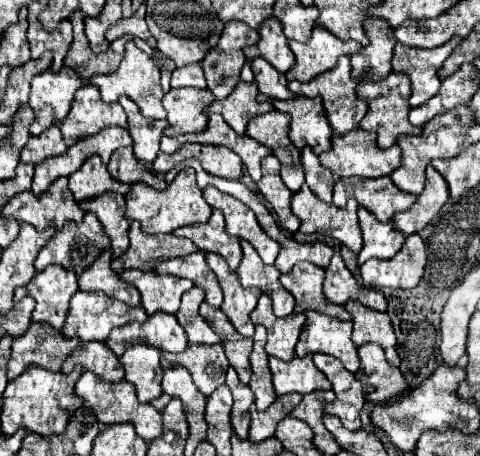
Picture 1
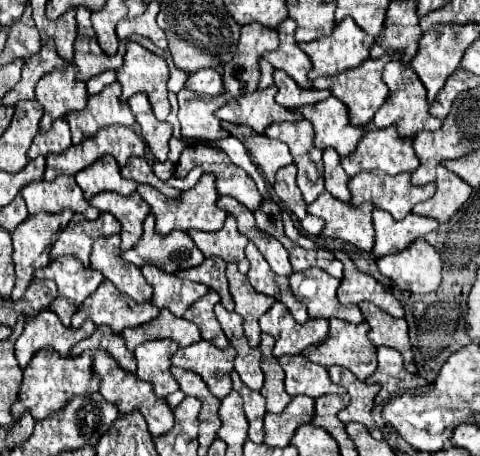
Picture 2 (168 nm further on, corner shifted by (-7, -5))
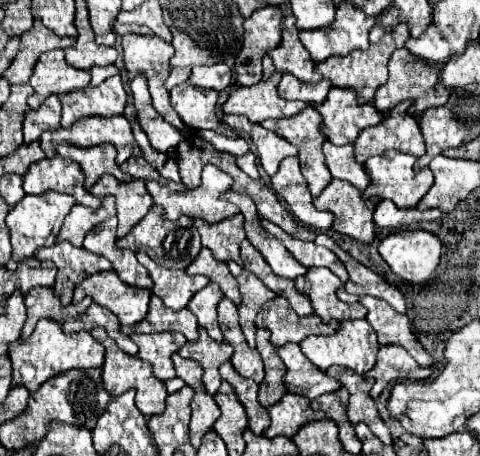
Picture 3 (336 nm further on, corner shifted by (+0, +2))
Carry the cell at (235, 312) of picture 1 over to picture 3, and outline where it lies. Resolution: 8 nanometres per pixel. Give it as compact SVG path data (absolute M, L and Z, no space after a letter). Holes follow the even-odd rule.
M229 262L229 270L237 278L239 290L241 290L241 296L243 296L243 302L239 306L241 330L247 338L247 344L251 348L255 348L255 316L263 308L263 304L267 300L273 300L277 294L271 292L257 276L253 276L249 270L241 268L239 264Z

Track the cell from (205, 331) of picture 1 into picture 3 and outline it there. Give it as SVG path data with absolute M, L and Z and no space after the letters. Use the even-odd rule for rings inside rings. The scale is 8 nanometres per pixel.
M211 282L203 290L199 290L187 304L187 308L197 316L199 326L205 328L209 336L217 342L223 342L223 334L217 324L217 304L221 298L223 298L221 288L215 282Z

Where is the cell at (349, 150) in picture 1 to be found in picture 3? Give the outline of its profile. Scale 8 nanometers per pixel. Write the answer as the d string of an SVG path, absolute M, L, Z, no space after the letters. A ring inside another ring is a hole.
M411 100L397 104L377 126L359 134L355 140L355 156L359 162L385 154L387 150L397 150L413 156L425 154L425 140L421 136L419 122L413 114L409 114L411 104Z

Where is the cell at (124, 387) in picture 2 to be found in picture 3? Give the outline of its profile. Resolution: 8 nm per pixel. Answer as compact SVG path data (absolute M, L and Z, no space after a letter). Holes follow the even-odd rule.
M93 328L91 332L103 346L105 346L105 366L103 366L103 382L105 388L109 390L111 396L119 396L129 388L137 390L137 408L145 414L145 416L153 416L153 414L161 414L165 410L165 398L167 398L167 390L165 384L161 380L157 380L153 376L153 370L149 368L149 364L145 364L141 358L137 356L129 356L125 352L121 352L121 348L117 348L117 344L107 336L107 332L103 328Z

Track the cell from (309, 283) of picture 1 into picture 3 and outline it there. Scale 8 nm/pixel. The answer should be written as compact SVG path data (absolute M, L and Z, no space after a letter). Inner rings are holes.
M309 268L305 276L299 276L295 280L295 286L299 292L305 292L311 298L315 314L325 324L329 324L331 320L345 322L367 316L365 306L345 304L337 298L335 292L341 286L341 280L337 280L337 276L329 268Z

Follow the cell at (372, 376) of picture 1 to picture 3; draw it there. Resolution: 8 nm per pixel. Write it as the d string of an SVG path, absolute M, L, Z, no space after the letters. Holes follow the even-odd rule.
M381 346L377 354L377 364L371 372L367 372L369 378L375 378L375 386L371 390L373 398L379 398L379 394L389 384L397 382L413 382L413 380L427 380L431 376L431 368L421 368L409 352L401 346Z

